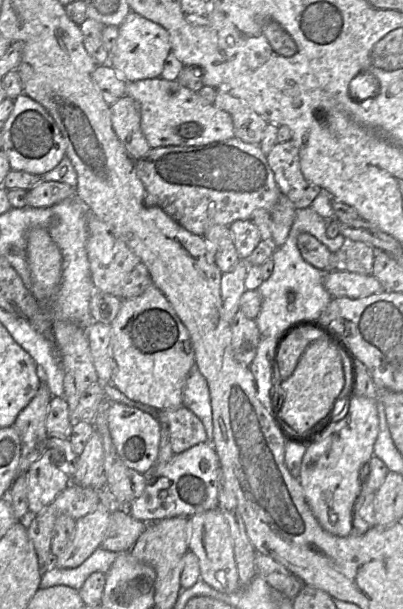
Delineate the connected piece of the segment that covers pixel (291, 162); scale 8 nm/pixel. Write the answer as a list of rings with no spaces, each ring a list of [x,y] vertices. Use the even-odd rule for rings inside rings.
[[[293,140],[275,144],[266,158],[281,193],[286,195],[297,209],[310,207],[322,189],[304,178],[298,148]]]

